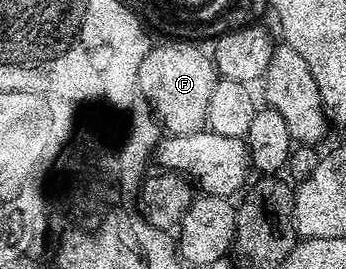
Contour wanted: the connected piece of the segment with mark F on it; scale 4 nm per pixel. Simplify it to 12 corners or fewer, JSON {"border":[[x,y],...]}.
{"border":[[178,37],[138,85],[167,135],[207,127],[214,58]]}

